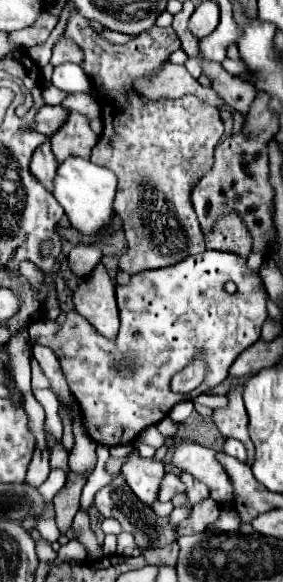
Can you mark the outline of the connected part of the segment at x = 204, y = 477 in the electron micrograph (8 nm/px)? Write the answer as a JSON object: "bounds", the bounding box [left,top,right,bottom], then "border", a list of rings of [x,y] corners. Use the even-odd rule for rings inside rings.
{"bounds":[172,442,232,504],"border":[[[180,442],[174,448],[172,466],[180,472],[192,474],[198,482],[204,482],[210,490],[212,500],[226,504],[232,502],[232,484],[224,468],[214,458],[214,450],[194,444],[194,442]]]}

